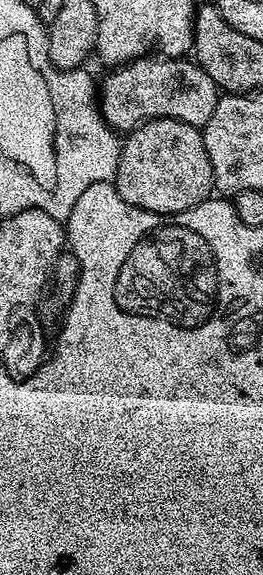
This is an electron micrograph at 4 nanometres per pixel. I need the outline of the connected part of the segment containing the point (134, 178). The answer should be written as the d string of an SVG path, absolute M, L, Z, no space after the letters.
M152 117L122 138L113 184L121 199L133 207L150 213L180 213L208 200L214 183L203 135L196 126L168 117Z

